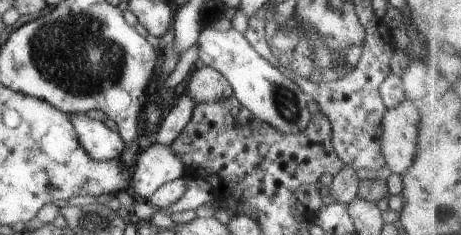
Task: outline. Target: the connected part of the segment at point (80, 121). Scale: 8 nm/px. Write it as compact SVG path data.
M86 114L72 115L72 125L78 143L82 149L96 162L108 162L121 158L126 148L122 136L106 127L102 122L92 120Z

